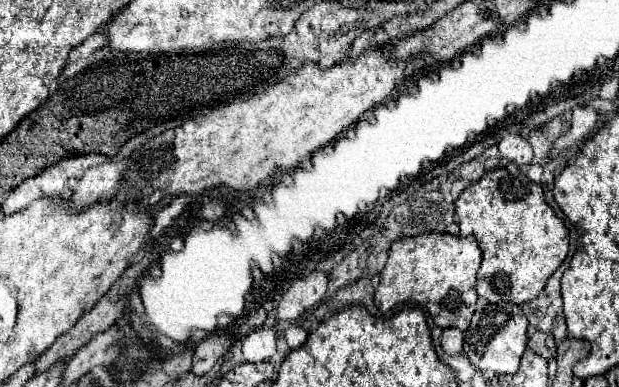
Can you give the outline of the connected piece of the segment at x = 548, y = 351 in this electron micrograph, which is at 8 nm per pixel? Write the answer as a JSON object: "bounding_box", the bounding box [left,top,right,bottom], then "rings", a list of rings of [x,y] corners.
{"bounding_box":[529,330,557,360],"rings":[[[537,330],[533,336],[529,336],[529,348],[531,348],[535,354],[543,356],[545,360],[549,360],[549,358],[555,356],[557,344],[555,344],[551,332],[539,332],[539,330]]]}

